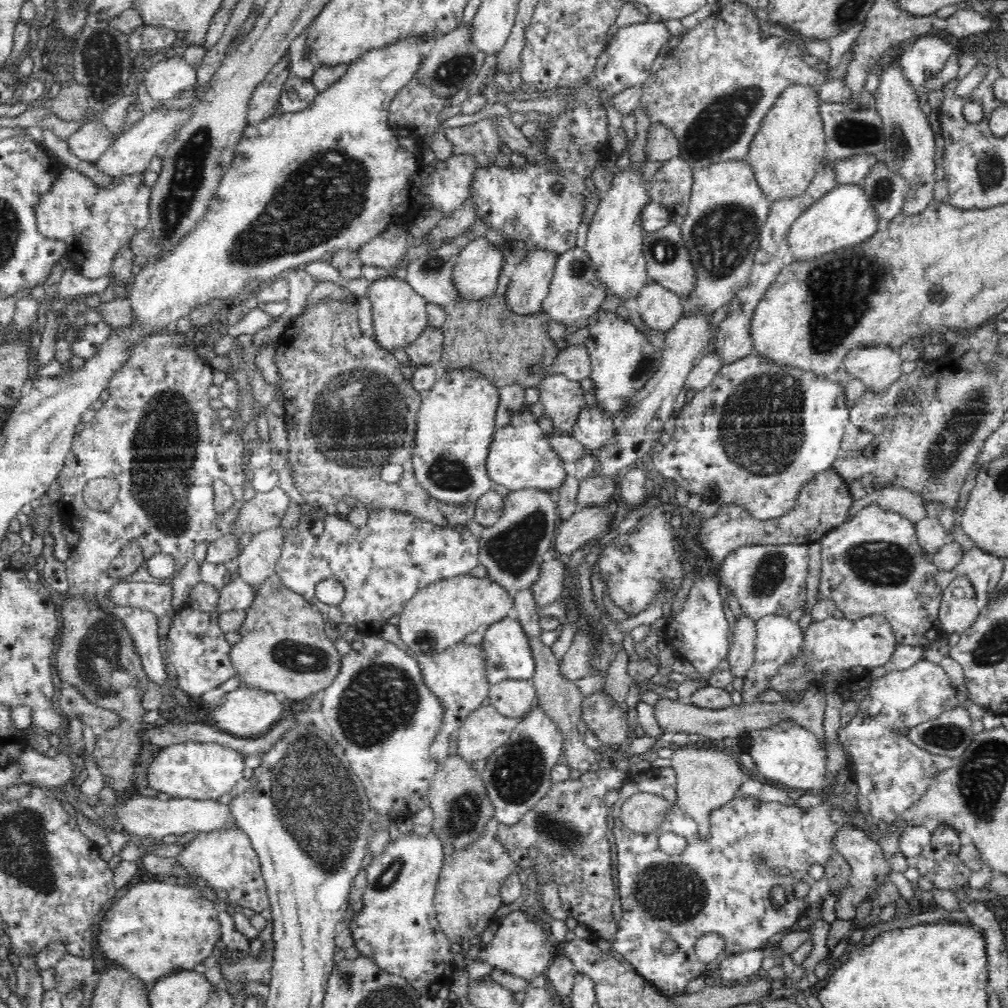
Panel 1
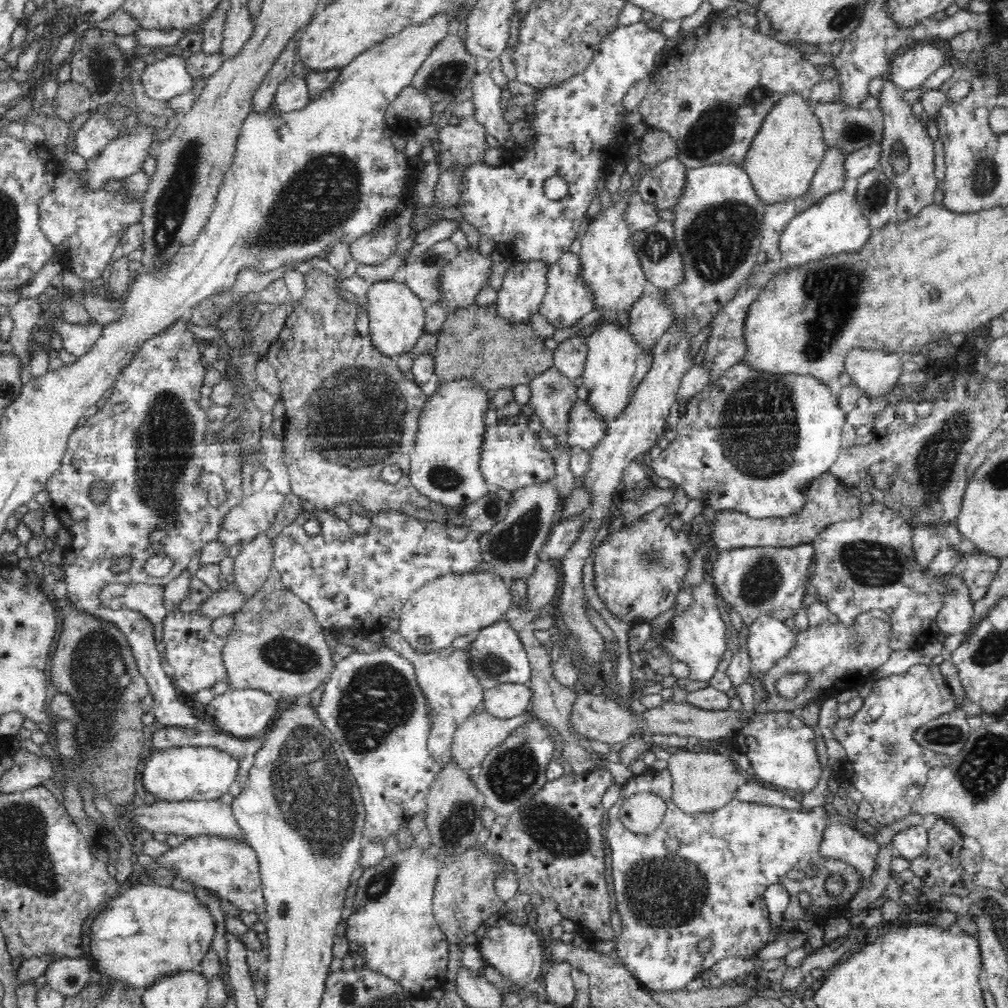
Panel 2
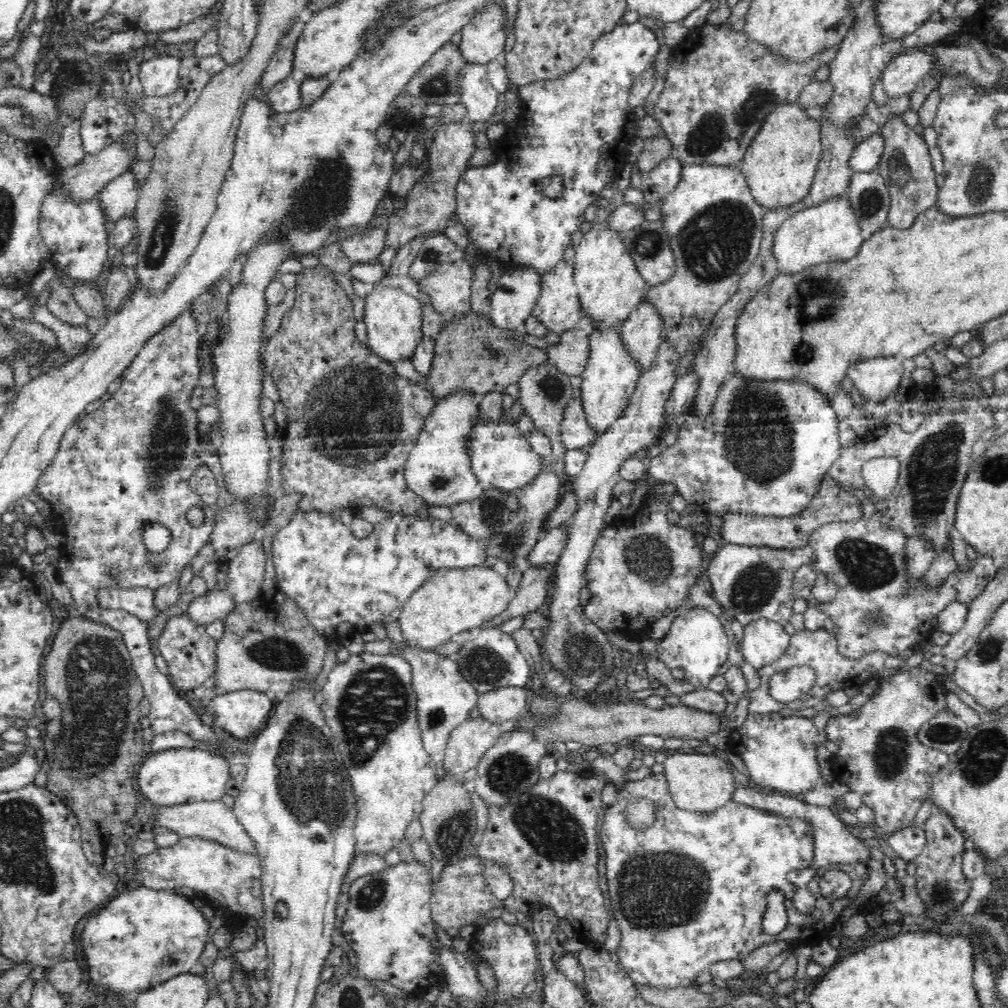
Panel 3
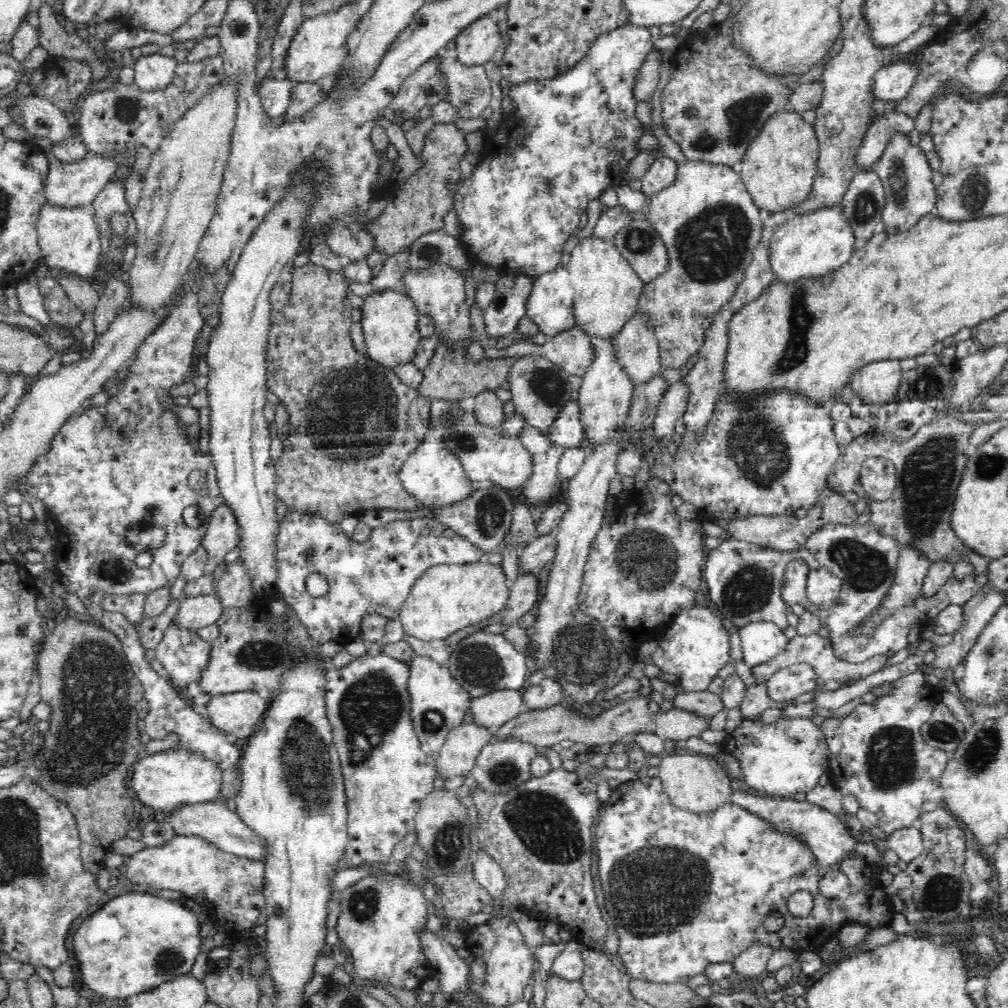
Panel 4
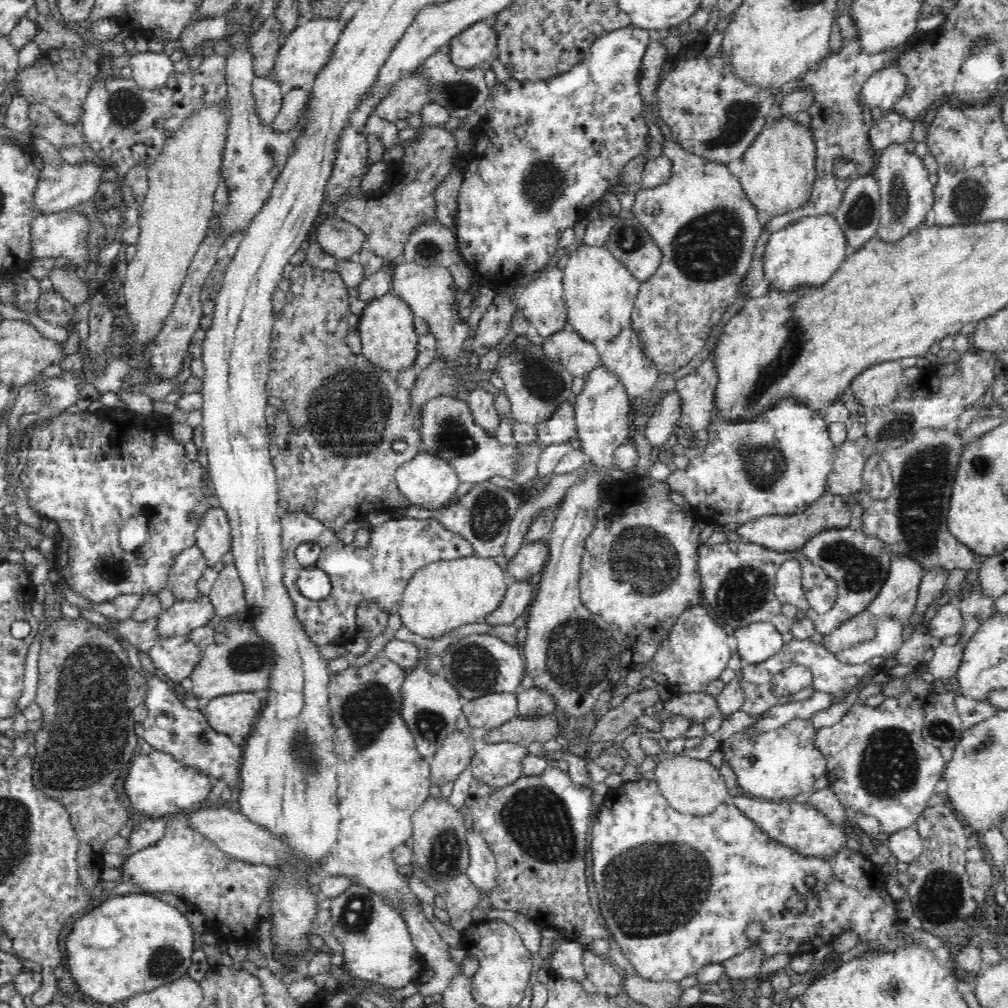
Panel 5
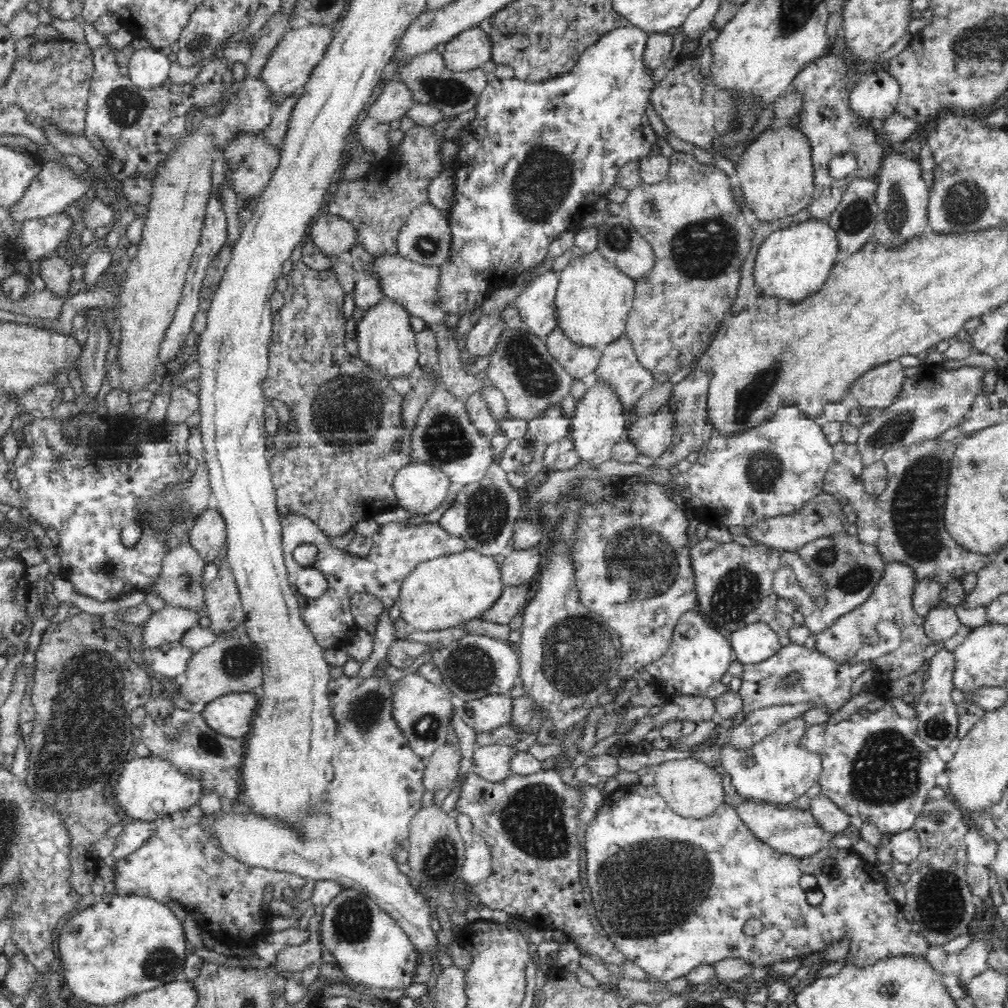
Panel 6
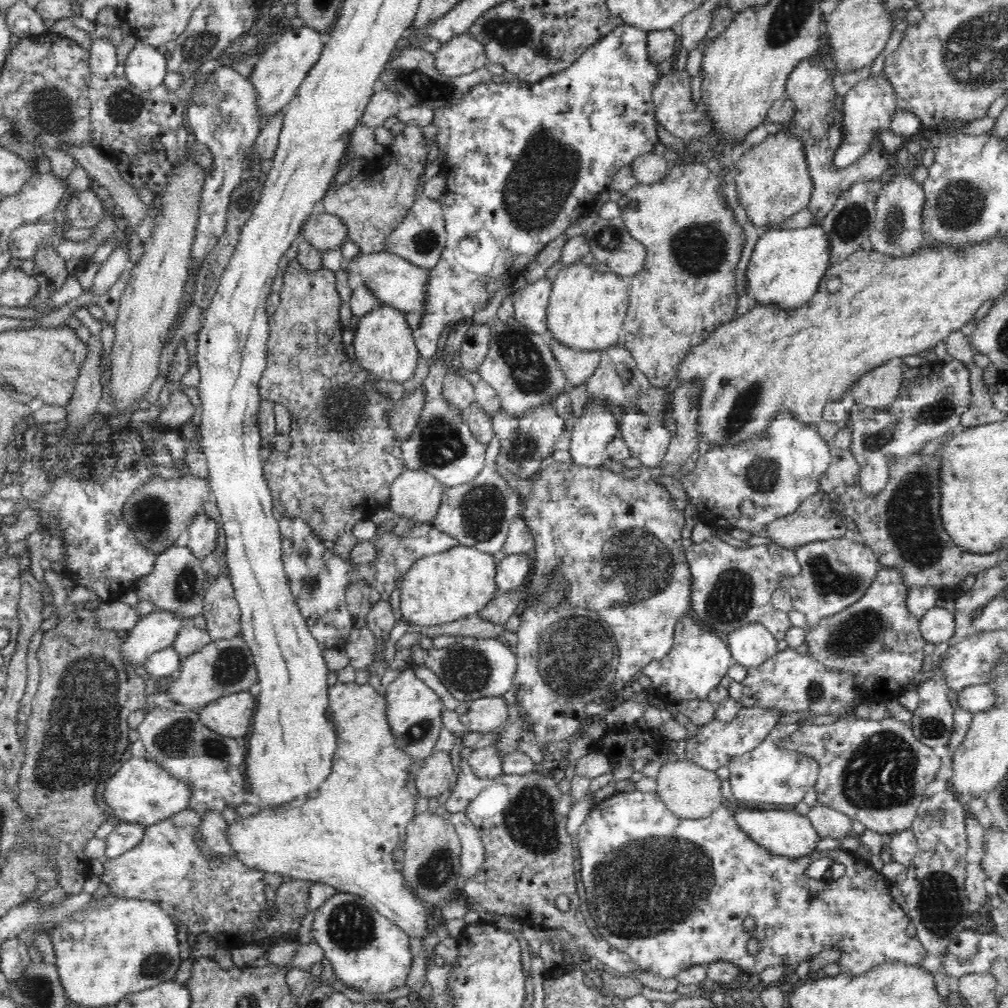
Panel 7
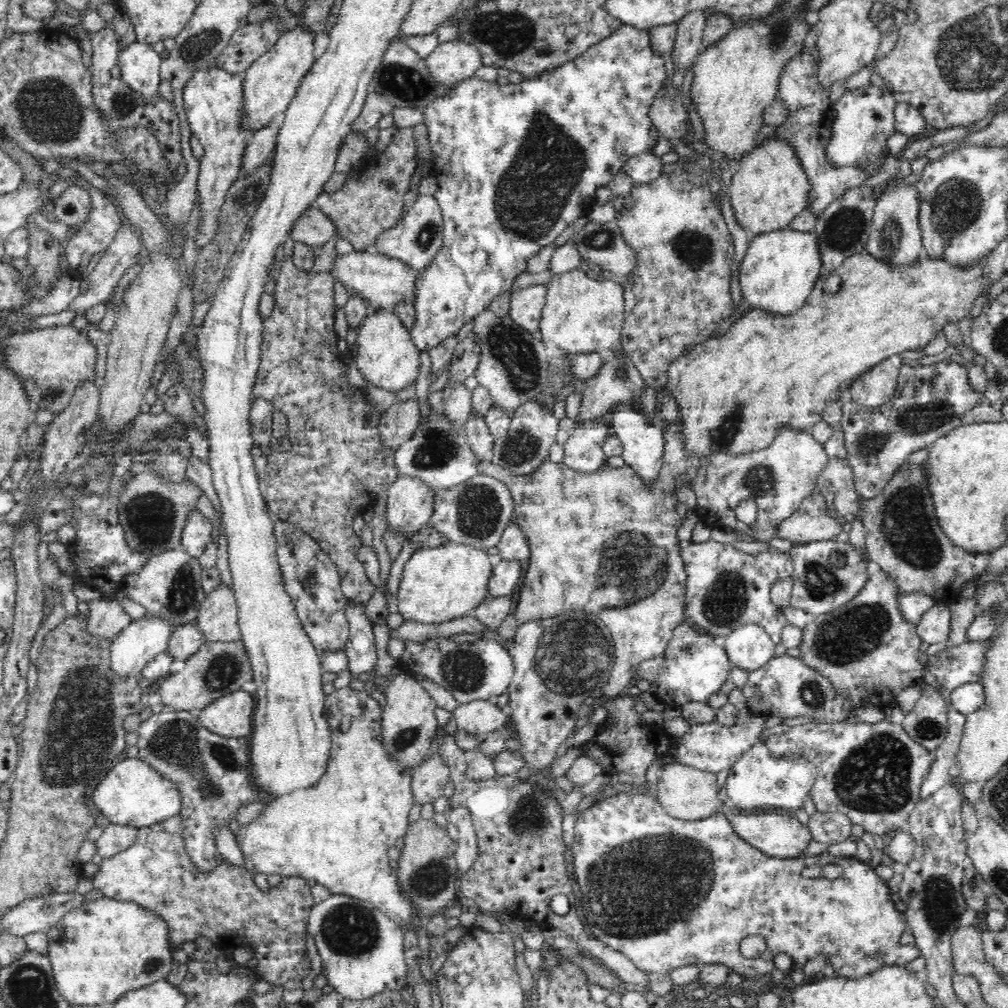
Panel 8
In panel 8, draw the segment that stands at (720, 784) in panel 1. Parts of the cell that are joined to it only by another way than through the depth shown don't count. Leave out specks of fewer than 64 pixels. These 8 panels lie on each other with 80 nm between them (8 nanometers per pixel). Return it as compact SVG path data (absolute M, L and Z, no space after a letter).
M676 761L660 770L658 778L657 798L666 813L672 817L682 820L704 819L717 813L722 804L718 798L720 786L718 786L717 774Z

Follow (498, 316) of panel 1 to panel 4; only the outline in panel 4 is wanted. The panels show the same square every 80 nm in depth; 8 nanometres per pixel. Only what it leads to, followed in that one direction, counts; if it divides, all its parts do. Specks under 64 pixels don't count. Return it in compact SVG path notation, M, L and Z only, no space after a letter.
M439 338L436 352L430 364L426 366L424 378L419 385L419 392L430 399L443 399L458 403L465 398L480 395L485 391L498 390L503 388L504 382L509 382L514 370L514 364L518 357L506 357L490 359L487 357L474 362L468 353L469 338L463 338L454 343L448 343Z

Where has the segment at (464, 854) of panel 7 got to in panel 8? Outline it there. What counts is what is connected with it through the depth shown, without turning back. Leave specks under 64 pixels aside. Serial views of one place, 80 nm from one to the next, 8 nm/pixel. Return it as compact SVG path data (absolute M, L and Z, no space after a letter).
M464 808L450 810L447 821L458 829L455 857L459 873L466 874L474 867L474 862L478 860L478 854L480 854L474 823L470 813Z

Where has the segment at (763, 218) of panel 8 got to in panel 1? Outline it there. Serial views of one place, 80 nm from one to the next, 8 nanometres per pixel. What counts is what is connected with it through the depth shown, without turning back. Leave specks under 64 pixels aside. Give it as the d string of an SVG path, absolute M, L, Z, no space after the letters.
M804 83L788 85L754 135L744 159L752 165L754 175L770 201L802 194L823 162L827 144L820 104L822 99L816 86Z

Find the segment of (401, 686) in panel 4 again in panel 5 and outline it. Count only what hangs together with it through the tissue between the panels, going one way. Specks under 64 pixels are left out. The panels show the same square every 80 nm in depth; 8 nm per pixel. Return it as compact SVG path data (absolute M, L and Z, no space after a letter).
M381 652L376 656L373 661L368 662L368 664L364 664L364 666L352 666L347 667L346 670L341 671L340 673L333 673L330 671L328 692L329 692L329 711L331 714L331 723L334 725L334 745L335 751L337 754L338 762L337 762L337 772L338 772L338 781L340 782L340 794L339 798L341 801L341 828L340 828L340 836L338 836L338 845L337 848L328 856L328 858L324 858L324 860L320 860L320 864L318 867L313 867L314 875L318 875L318 878L323 878L326 875L328 876L352 876L355 879L355 884L361 884L361 886L369 886L371 890L376 891L376 893L380 893L380 895L386 895L390 901L396 901L399 903L402 901L406 908L404 908L404 915L406 915L406 923L408 923L408 929L410 929L410 935L413 936L414 945L416 945L416 950L423 956L423 959L427 963L428 966L432 966L434 968L434 976L430 978L430 980L423 984L419 983L418 993L424 995L427 999L429 995L434 994L434 992L439 992L442 995L444 990L448 990L450 988L450 984L452 984L452 980L456 978L456 976L460 976L463 974L462 965L458 962L454 962L452 960L452 954L450 954L450 945L448 943L443 942L440 934L434 929L434 926L428 920L426 915L423 913L423 909L420 905L420 900L414 895L410 887L408 886L408 878L404 871L398 866L398 864L394 863L392 859L392 852L396 846L399 844L409 844L411 841L411 835L413 832L412 822L413 815L418 811L418 808L426 802L426 800L430 796L430 787L433 786L431 782L431 762L430 760L422 756L417 748L416 740L413 736L413 733L410 731L410 727L408 727L408 723L406 723L406 719L402 717L402 702L404 702L404 697L402 697L402 684L404 680L406 680L406 668L402 667L402 665L398 665L396 661L390 660L390 657L386 656L384 652Z

